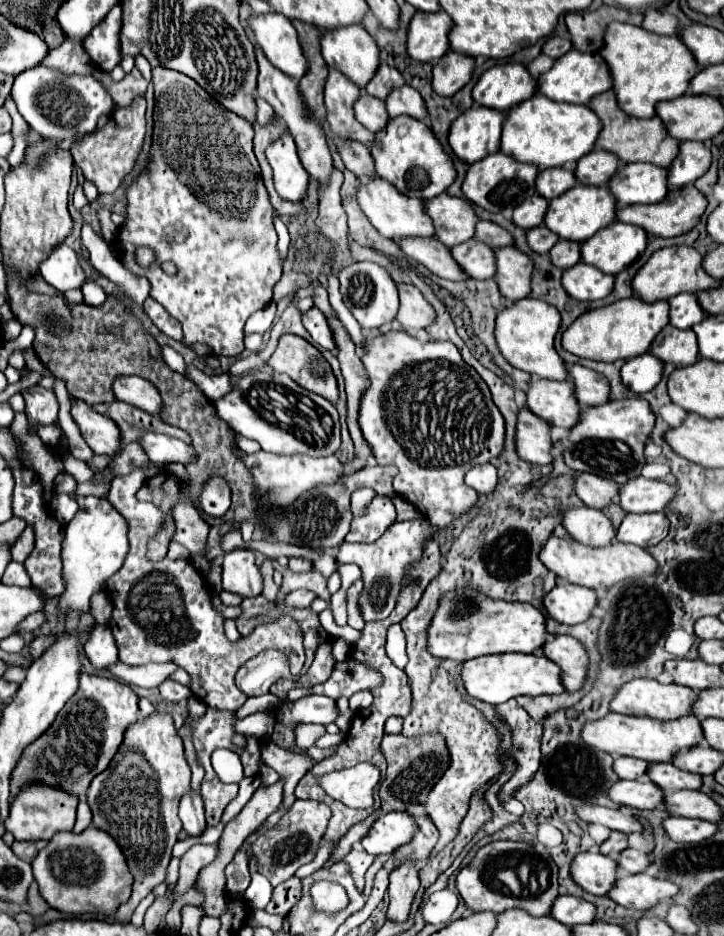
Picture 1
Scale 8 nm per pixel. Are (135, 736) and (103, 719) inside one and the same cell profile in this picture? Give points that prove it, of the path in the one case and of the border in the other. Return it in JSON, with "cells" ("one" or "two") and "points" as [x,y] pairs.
{"cells":"two","points":[[87,800],[87,794],[94,777],[106,770],[110,761],[118,752],[128,725],[139,720]]}

